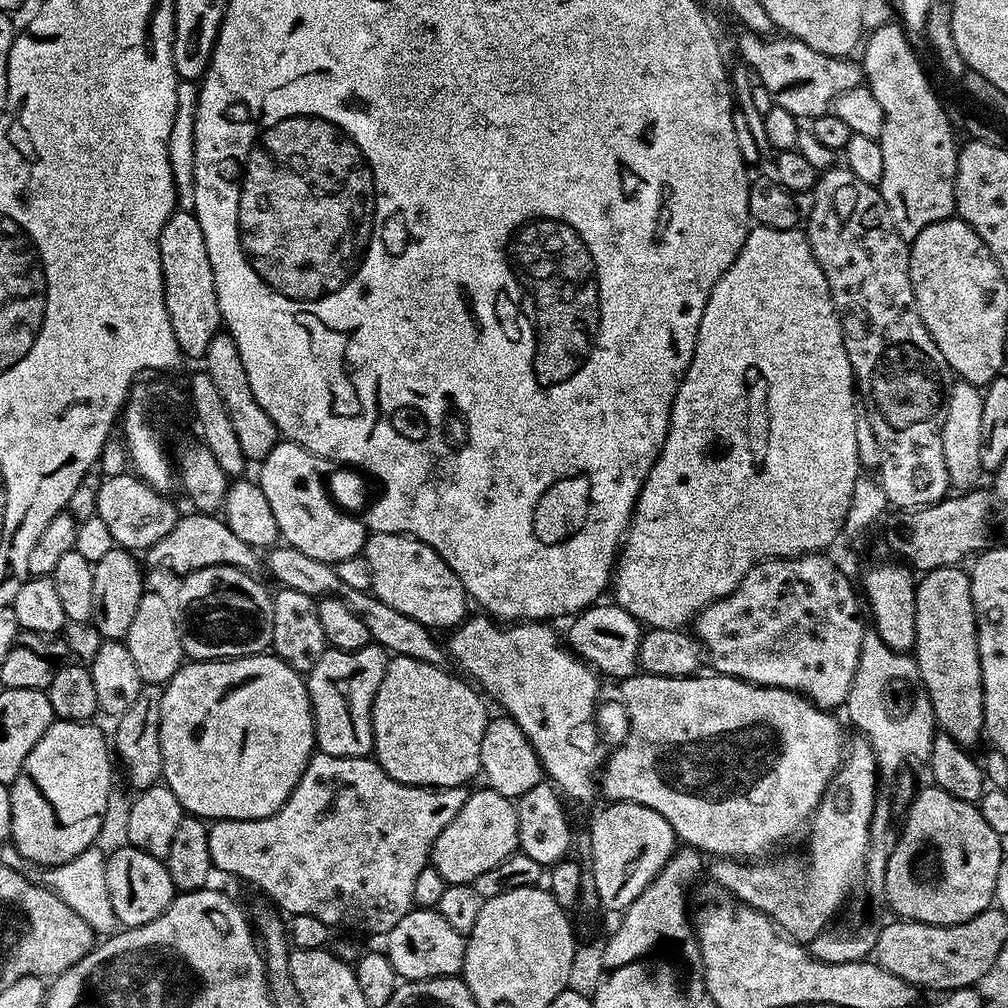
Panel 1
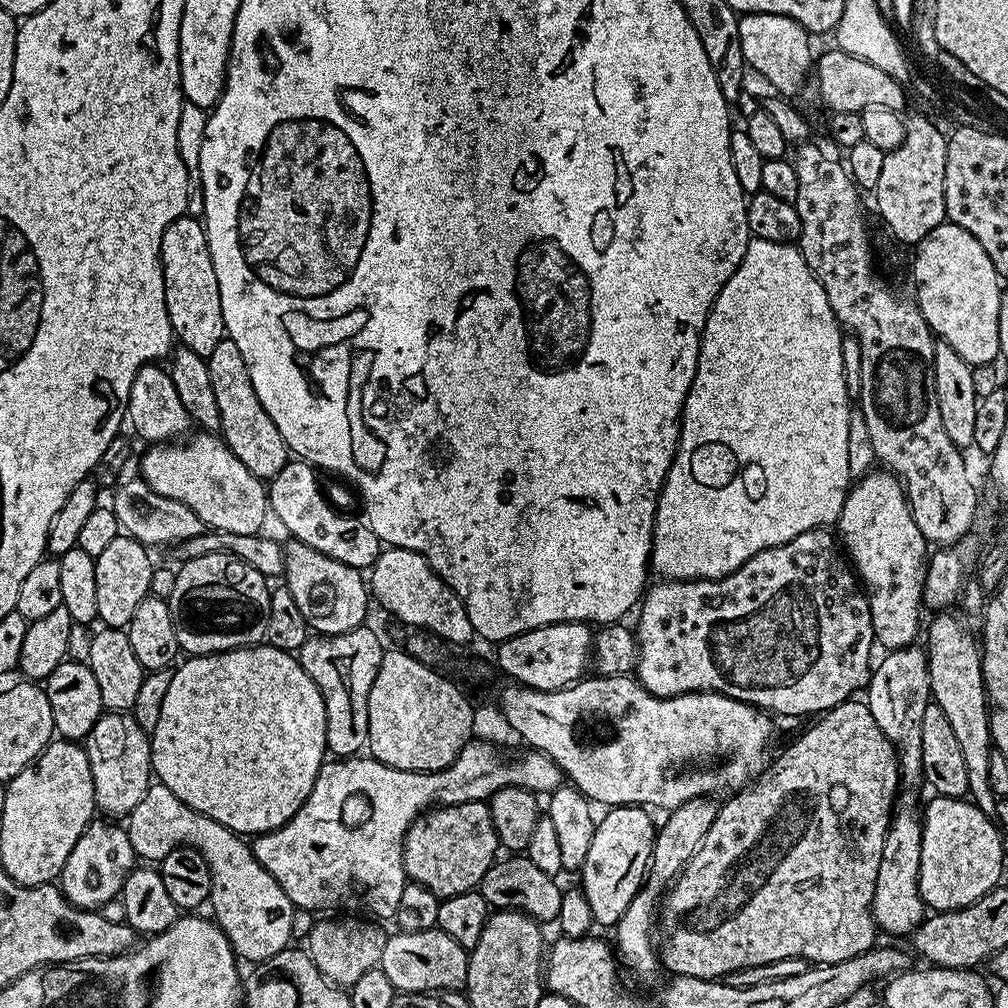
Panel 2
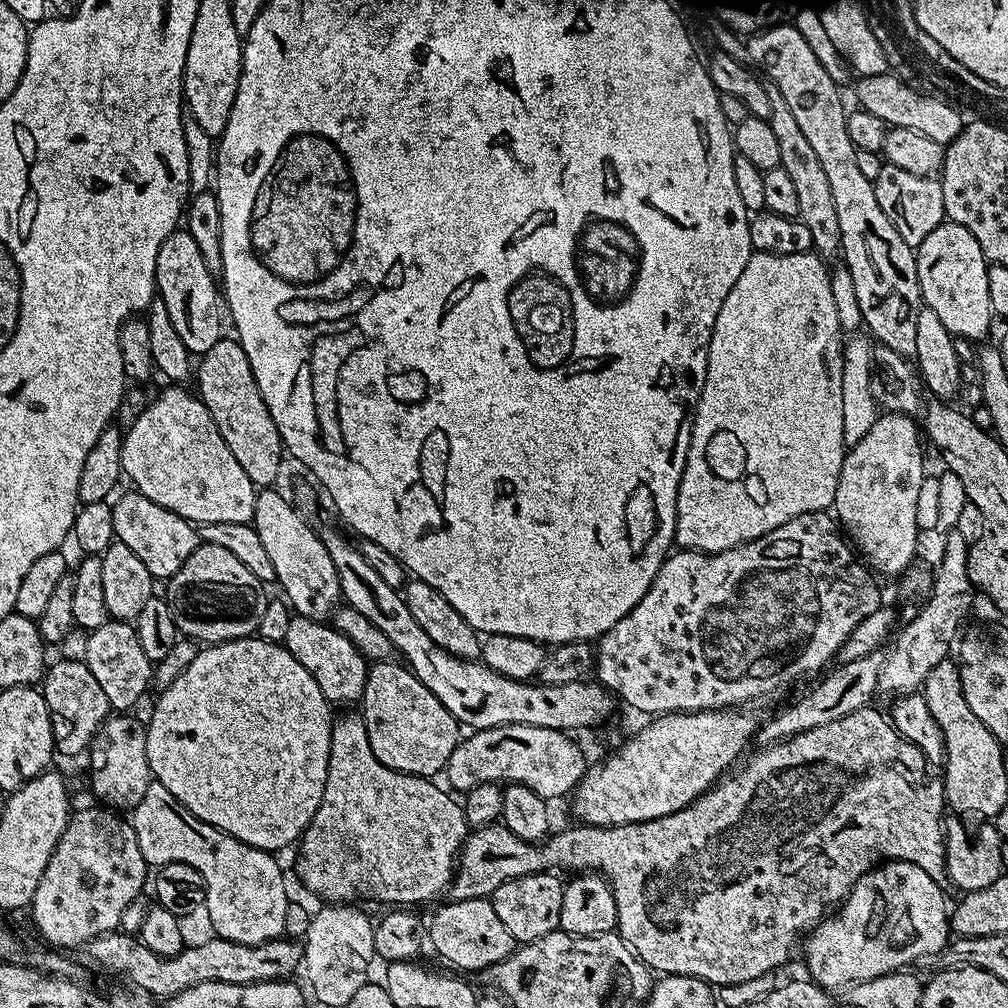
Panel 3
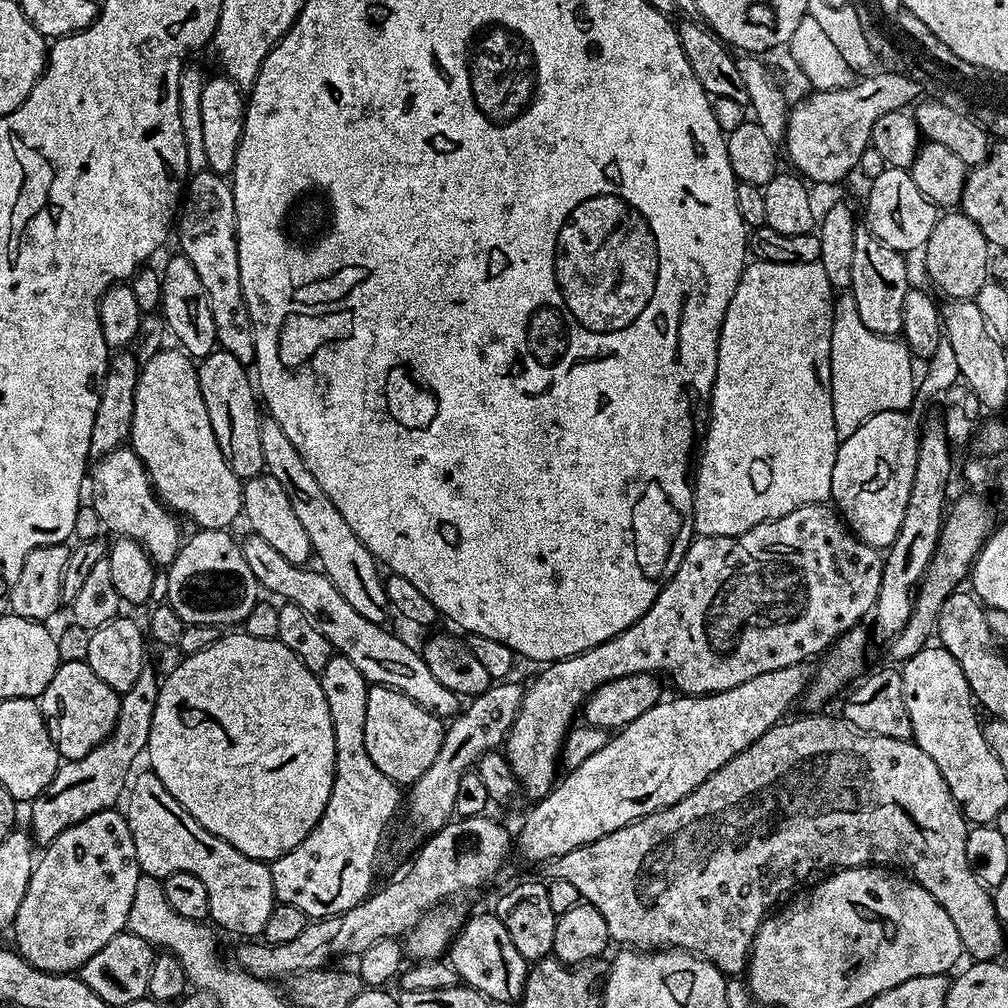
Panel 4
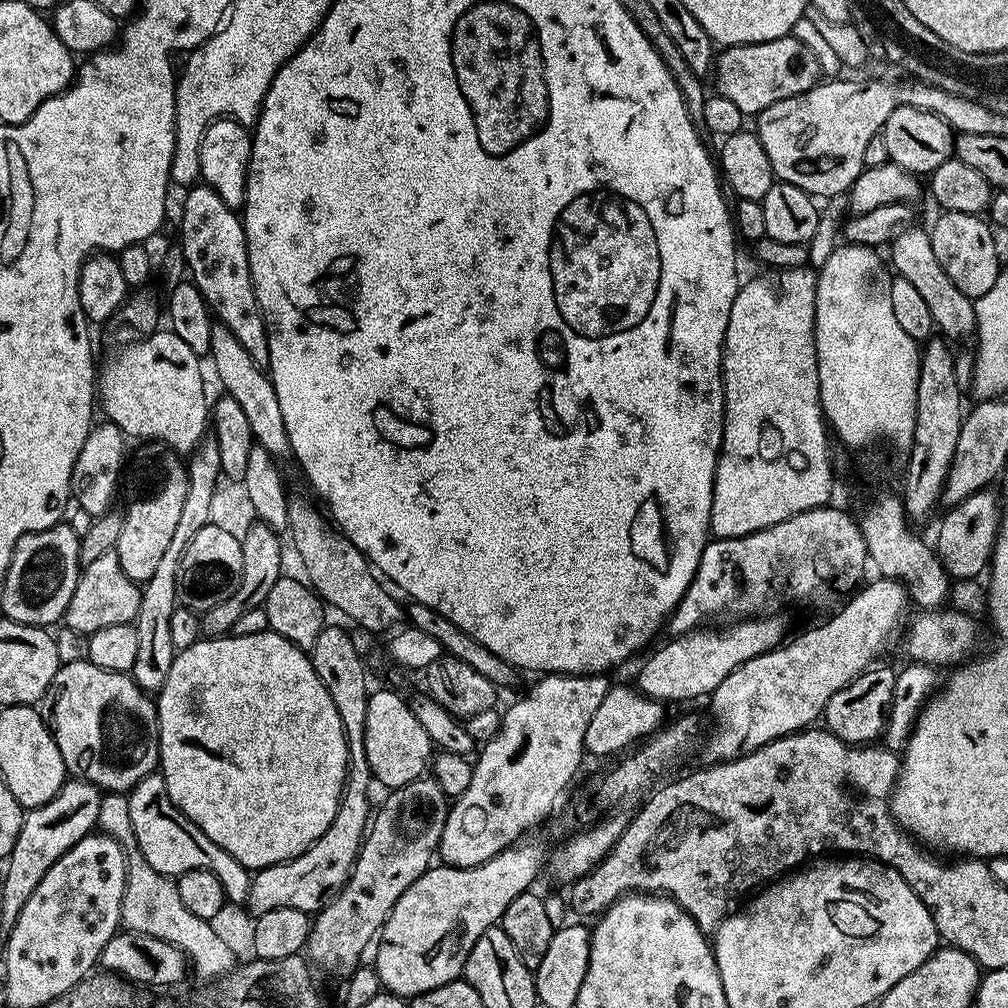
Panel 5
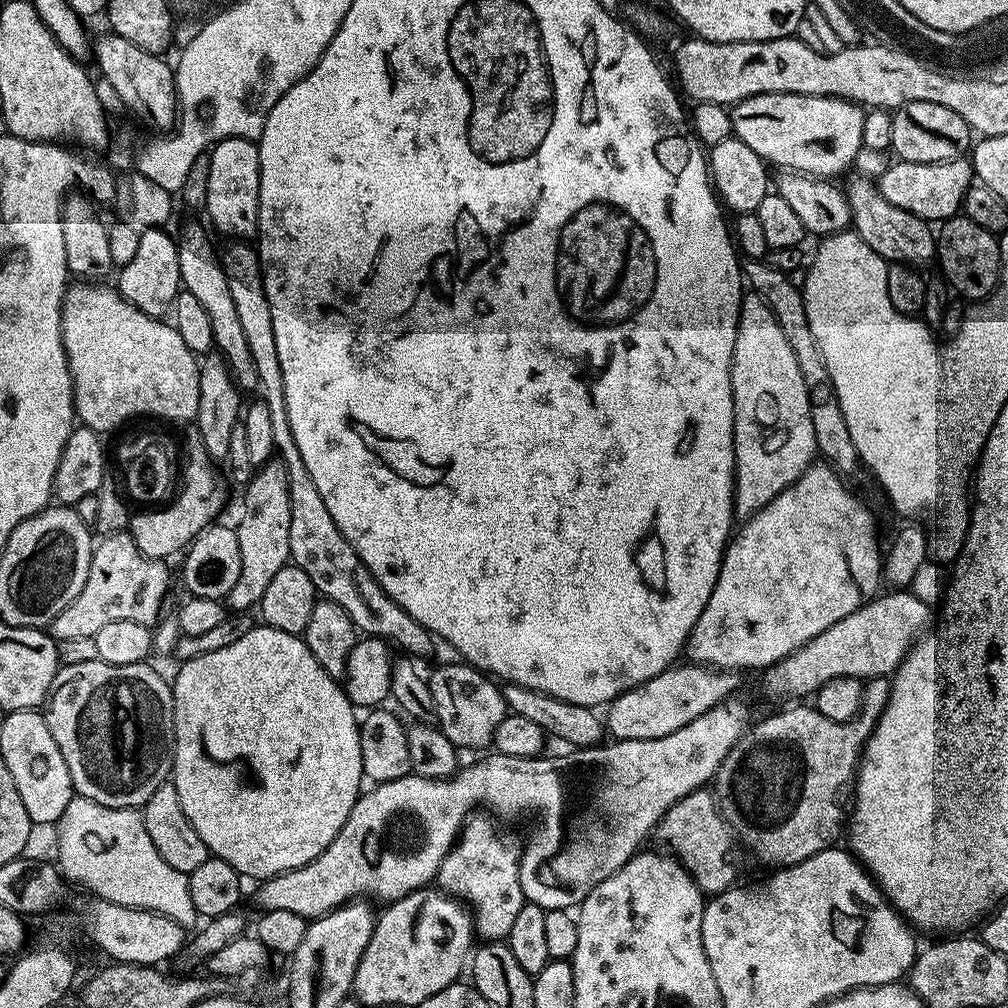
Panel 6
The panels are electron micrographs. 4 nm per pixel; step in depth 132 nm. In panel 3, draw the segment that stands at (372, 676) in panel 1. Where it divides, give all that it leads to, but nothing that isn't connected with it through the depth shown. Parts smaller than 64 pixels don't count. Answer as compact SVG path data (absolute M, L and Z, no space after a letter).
M293 615L283 645L289 654L302 662L302 666L306 666L306 670L310 670L310 678L318 682L318 690L322 690L329 705L352 706L355 700L357 703L363 697L369 661L364 659L358 646L354 646L354 642L350 642L350 638L346 638L346 634L339 632L331 623Z

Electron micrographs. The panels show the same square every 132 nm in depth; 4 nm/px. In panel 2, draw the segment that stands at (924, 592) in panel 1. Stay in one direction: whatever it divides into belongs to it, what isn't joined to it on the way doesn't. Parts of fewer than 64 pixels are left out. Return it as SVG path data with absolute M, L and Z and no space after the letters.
M950 612L937 613L928 628L928 669L933 701L939 706L961 747L965 759L968 793L976 808L991 820L996 820L997 795L989 781L990 758L994 754L992 732L989 730L987 692L981 670L981 649L966 632L965 623Z

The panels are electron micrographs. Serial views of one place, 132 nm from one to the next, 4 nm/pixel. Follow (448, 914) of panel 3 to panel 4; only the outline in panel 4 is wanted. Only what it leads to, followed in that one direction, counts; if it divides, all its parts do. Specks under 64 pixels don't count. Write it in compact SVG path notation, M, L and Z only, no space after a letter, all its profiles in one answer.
M491 911L481 916L472 916L463 921L459 932L452 938L446 953L452 959L452 968L461 976L467 987L481 992L489 1001L497 1000L500 1004L515 1005L524 992L524 983L528 977L529 961L514 950L514 942L510 942L510 934L506 934L506 926Z

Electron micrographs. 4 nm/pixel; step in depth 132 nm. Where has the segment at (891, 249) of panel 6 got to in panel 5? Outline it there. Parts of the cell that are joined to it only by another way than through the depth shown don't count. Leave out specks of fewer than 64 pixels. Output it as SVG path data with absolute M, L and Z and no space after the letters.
M909 226L904 231L899 232L890 241L892 248L892 268L891 271L897 276L906 278L906 282L911 282L918 289L918 295L926 302L930 309L930 318L934 318L936 323L935 331L941 337L949 341L964 340L973 335L976 330L976 306L973 297L962 294L954 282L950 282L946 270L942 270L941 264L934 258L934 246L931 235L924 232L917 226Z

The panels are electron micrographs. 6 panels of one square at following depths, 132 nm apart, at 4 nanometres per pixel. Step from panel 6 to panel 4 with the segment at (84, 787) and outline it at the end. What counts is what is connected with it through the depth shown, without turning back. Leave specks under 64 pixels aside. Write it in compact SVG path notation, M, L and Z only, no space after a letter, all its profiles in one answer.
M63 662L50 678L50 686L38 698L40 713L48 721L48 733L64 760L77 760L112 733L118 718L119 695L90 670L86 662Z

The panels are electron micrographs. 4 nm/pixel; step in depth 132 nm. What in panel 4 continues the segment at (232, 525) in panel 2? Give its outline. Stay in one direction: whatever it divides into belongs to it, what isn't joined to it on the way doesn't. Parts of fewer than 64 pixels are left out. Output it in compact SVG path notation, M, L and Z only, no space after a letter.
M176 346L165 347L145 362L134 394L130 447L144 463L159 499L173 513L189 516L200 528L227 529L242 516L242 481L218 450L196 369L193 357Z

